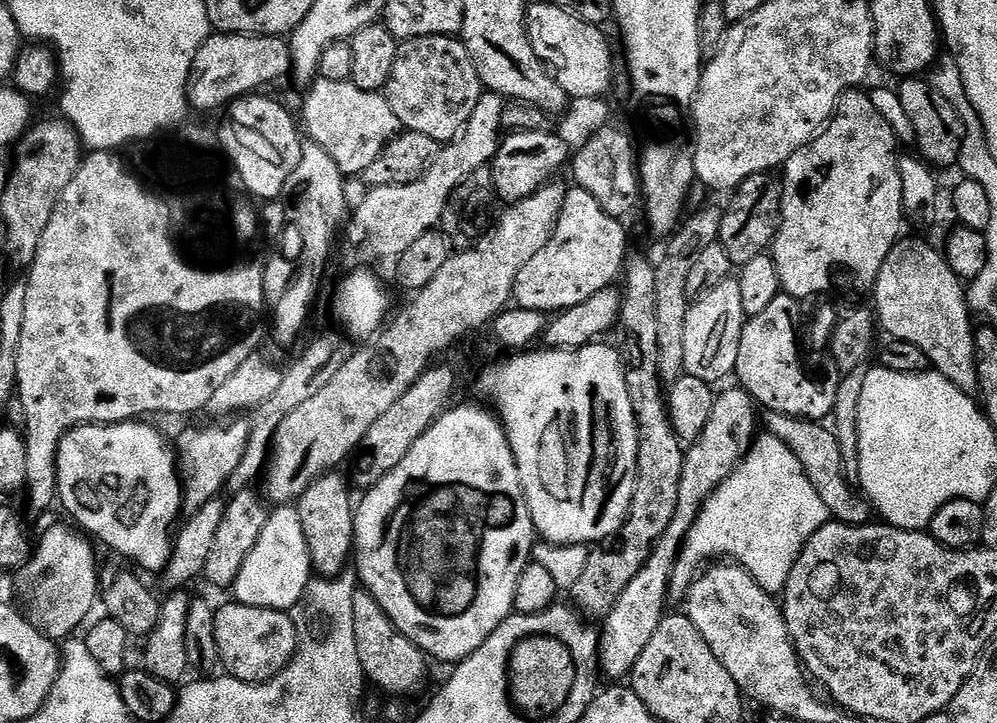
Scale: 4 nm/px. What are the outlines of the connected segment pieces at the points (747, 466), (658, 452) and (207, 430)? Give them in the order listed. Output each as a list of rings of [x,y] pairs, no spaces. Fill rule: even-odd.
[[[767,434],[757,435],[743,460],[708,495],[708,501],[700,508],[698,518],[684,539],[684,546],[672,571],[671,595],[677,598],[687,596],[688,588],[702,566],[717,558],[727,558],[746,569],[754,578],[754,582],[762,586],[762,590],[779,597],[790,578],[794,562],[800,557],[800,551],[806,546],[808,539],[823,524],[829,523],[829,520],[826,505],[822,502],[822,498],[818,498],[818,490],[810,486],[810,478],[806,478],[802,462],[798,462],[798,458],[790,454],[790,446],[786,446],[786,442],[778,442],[778,438]]]
[[[634,252],[625,259],[622,269],[624,288],[622,287],[620,318],[616,321],[614,337],[616,336],[615,343],[618,345],[620,361],[624,367],[626,390],[630,390],[630,402],[634,406],[634,418],[640,439],[638,458],[636,459],[636,481],[634,482],[634,494],[630,498],[627,520],[624,521],[615,537],[607,541],[606,546],[596,546],[589,551],[586,566],[582,566],[582,574],[570,590],[573,600],[571,603],[576,611],[589,622],[603,622],[608,617],[610,610],[614,610],[614,602],[618,602],[618,597],[622,595],[622,590],[626,590],[630,578],[634,578],[634,574],[638,574],[638,570],[652,556],[653,546],[666,530],[666,526],[670,524],[670,518],[674,516],[674,510],[678,504],[678,482],[684,465],[685,449],[682,447],[680,439],[676,437],[676,431],[672,428],[668,417],[668,405],[662,395],[662,381],[658,370],[656,264],[648,261],[642,253]]]
[[[228,418],[223,422],[208,422],[201,428],[188,428],[180,437],[174,440],[174,451],[178,461],[178,471],[182,481],[182,508],[185,513],[191,514],[202,510],[206,502],[217,499],[228,486],[230,474],[238,467],[238,462],[246,451],[246,442],[250,438],[250,423],[244,418]]]

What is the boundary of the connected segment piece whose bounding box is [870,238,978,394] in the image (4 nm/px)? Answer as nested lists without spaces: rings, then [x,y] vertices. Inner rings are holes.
[[[907,238],[897,240],[888,257],[882,262],[870,295],[879,327],[883,331],[885,328],[891,339],[905,340],[913,346],[918,346],[918,350],[926,354],[929,365],[947,380],[954,382],[954,386],[958,386],[963,392],[972,394],[977,391],[976,338],[974,323],[972,324],[971,318],[968,317],[970,304],[966,299],[966,288],[950,270],[939,247],[931,248],[924,240],[907,240]]]

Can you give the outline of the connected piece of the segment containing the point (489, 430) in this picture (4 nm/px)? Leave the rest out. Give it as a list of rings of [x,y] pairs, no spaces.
[[[458,404],[440,413],[438,419],[428,427],[426,434],[422,434],[418,442],[410,446],[410,454],[406,454],[406,458],[402,458],[402,462],[398,462],[398,466],[394,466],[394,470],[390,470],[390,474],[382,478],[382,482],[367,489],[363,493],[364,501],[361,504],[359,501],[355,509],[354,571],[363,591],[369,592],[376,599],[378,606],[386,610],[395,628],[403,636],[410,638],[410,642],[417,644],[425,657],[433,661],[445,660],[448,666],[455,666],[467,656],[472,656],[474,650],[478,650],[478,646],[482,646],[482,642],[486,642],[486,638],[490,638],[490,634],[498,630],[502,621],[513,615],[514,589],[518,587],[518,574],[522,574],[524,567],[532,560],[532,546],[538,536],[536,528],[532,525],[532,515],[524,497],[518,466],[504,425],[487,407],[484,409],[476,404]]]

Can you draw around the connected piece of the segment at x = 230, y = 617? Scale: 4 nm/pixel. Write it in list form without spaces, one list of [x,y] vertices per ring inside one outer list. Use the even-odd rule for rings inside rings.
[[[229,602],[216,608],[214,638],[218,638],[220,664],[227,675],[247,684],[275,680],[296,652],[296,627],[287,611]]]

